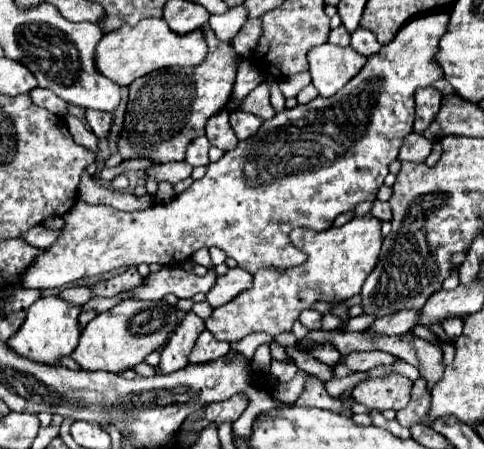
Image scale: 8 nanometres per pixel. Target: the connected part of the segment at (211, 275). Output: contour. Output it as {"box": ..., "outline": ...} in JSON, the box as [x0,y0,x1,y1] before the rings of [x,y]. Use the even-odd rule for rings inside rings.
{"box":[131,265,217,299],"outline":[[[165,265],[159,273],[151,273],[145,279],[145,285],[131,289],[133,299],[163,299],[167,293],[177,295],[179,299],[191,299],[195,293],[207,293],[217,281],[217,273],[213,269],[207,271],[207,275],[197,277],[193,273],[187,273],[179,265]]]}

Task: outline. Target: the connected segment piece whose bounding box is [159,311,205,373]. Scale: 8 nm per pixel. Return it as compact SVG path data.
M193 311L185 315L185 319L177 325L173 331L169 343L161 351L161 363L159 371L161 373L173 373L177 369L183 369L189 361L189 353L193 349L193 343L197 341L197 335L205 329L205 321L197 317Z

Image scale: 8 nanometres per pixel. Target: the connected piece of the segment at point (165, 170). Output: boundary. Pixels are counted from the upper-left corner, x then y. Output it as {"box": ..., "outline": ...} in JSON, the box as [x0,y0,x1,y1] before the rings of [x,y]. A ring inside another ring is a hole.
{"box":[147,163,193,185],"outline":[[[163,163],[163,165],[155,165],[151,169],[147,169],[149,177],[155,177],[157,181],[167,181],[171,185],[191,177],[193,167],[189,167],[189,163]]]}

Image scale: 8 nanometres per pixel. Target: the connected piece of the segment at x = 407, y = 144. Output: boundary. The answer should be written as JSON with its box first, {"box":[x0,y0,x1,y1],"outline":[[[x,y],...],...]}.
{"box":[399,133,431,163],"outline":[[[411,133],[405,137],[401,151],[399,151],[399,161],[415,161],[423,163],[431,153],[431,141],[425,139],[421,133]]]}

